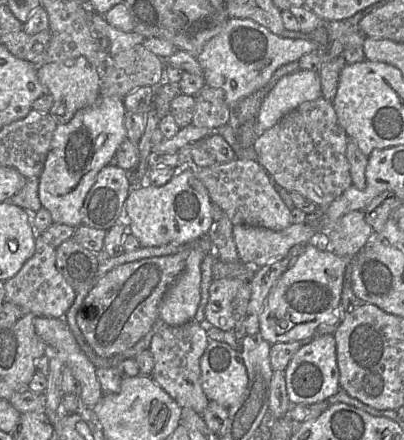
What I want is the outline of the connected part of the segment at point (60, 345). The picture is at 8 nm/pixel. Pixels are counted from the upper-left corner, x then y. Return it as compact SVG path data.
M35 316L34 328L47 346L48 359L58 357L68 366L81 386L80 399L85 408L93 409L104 394L96 368L81 350L64 318Z

